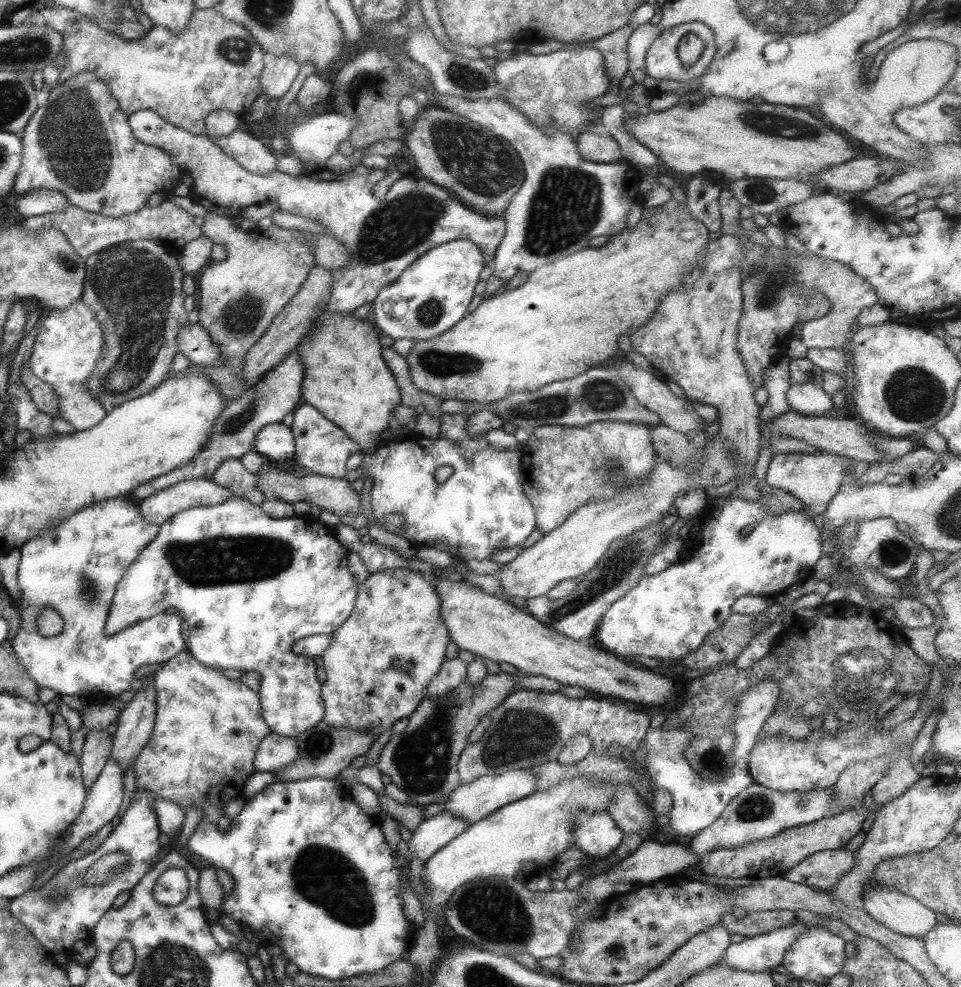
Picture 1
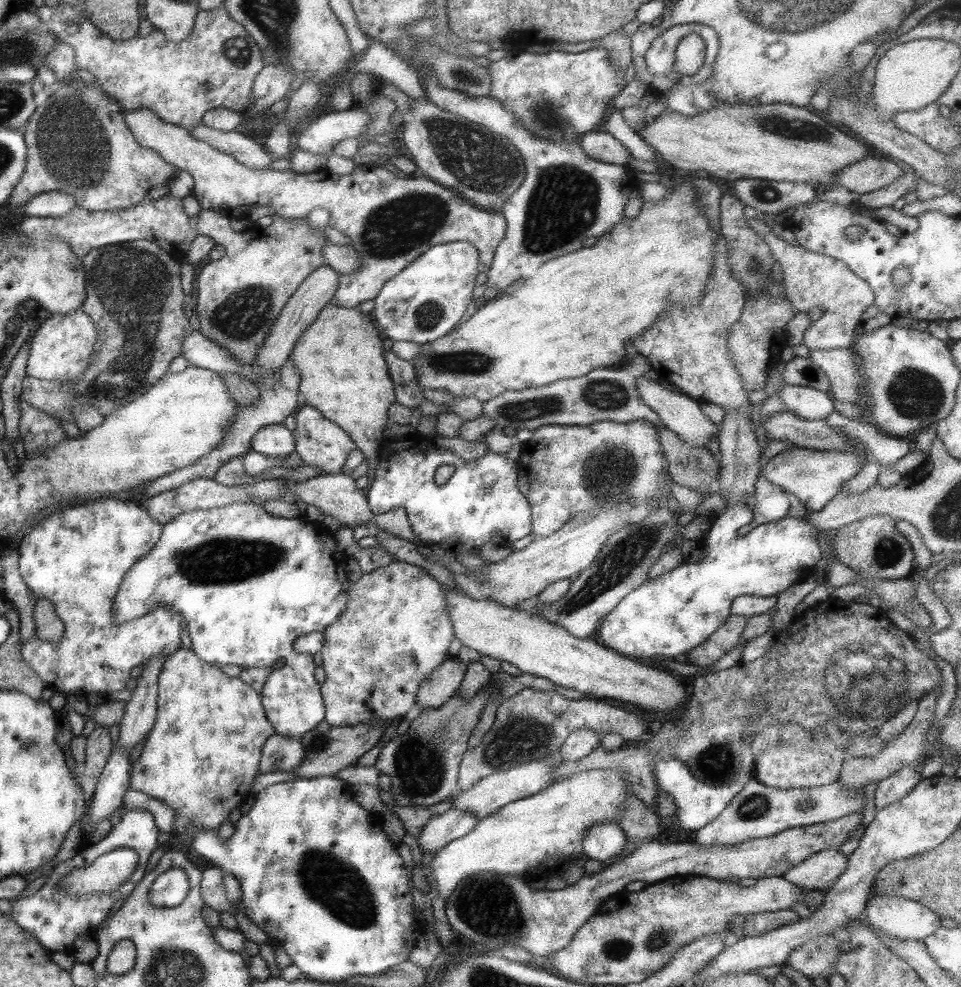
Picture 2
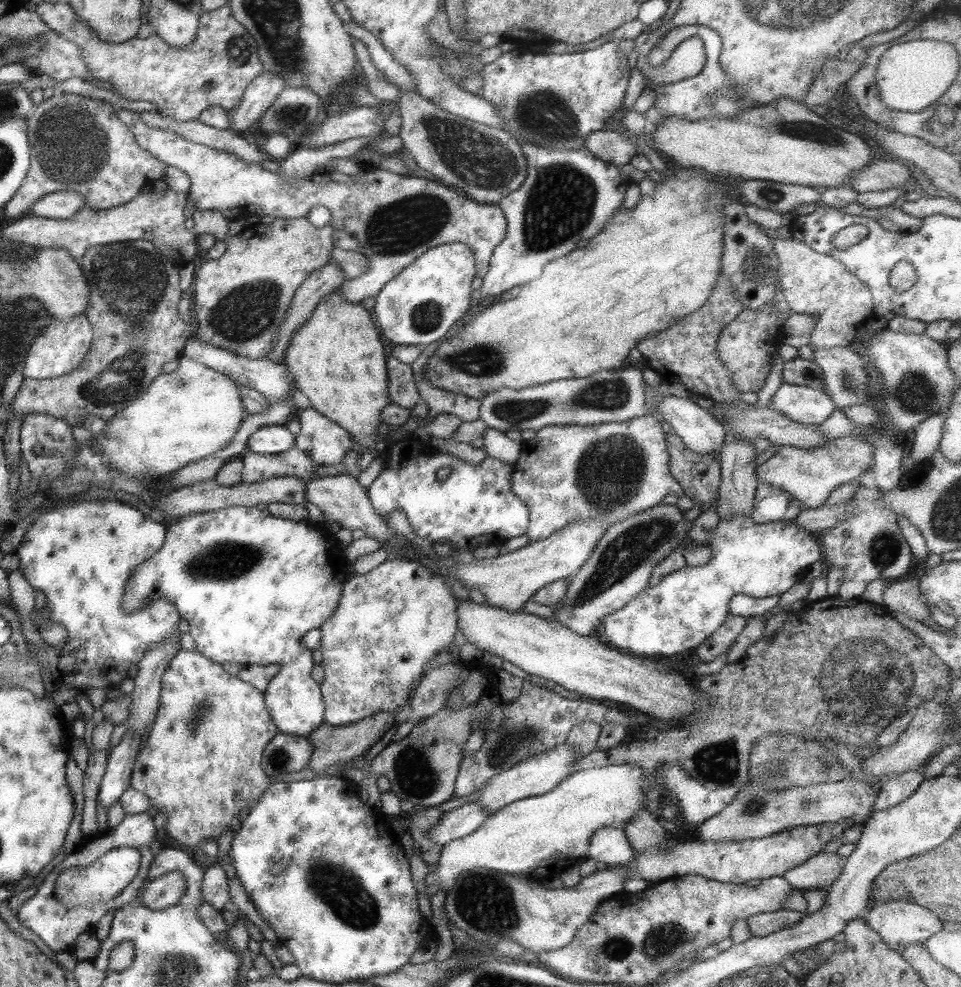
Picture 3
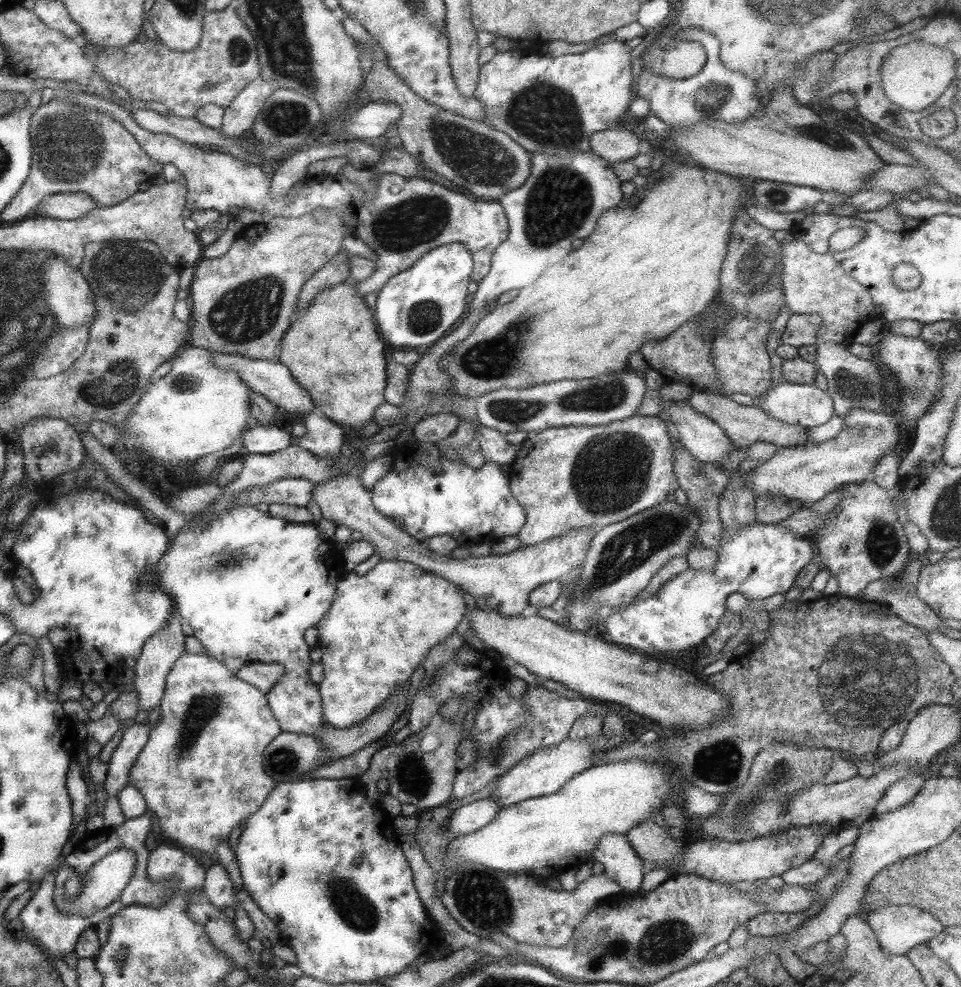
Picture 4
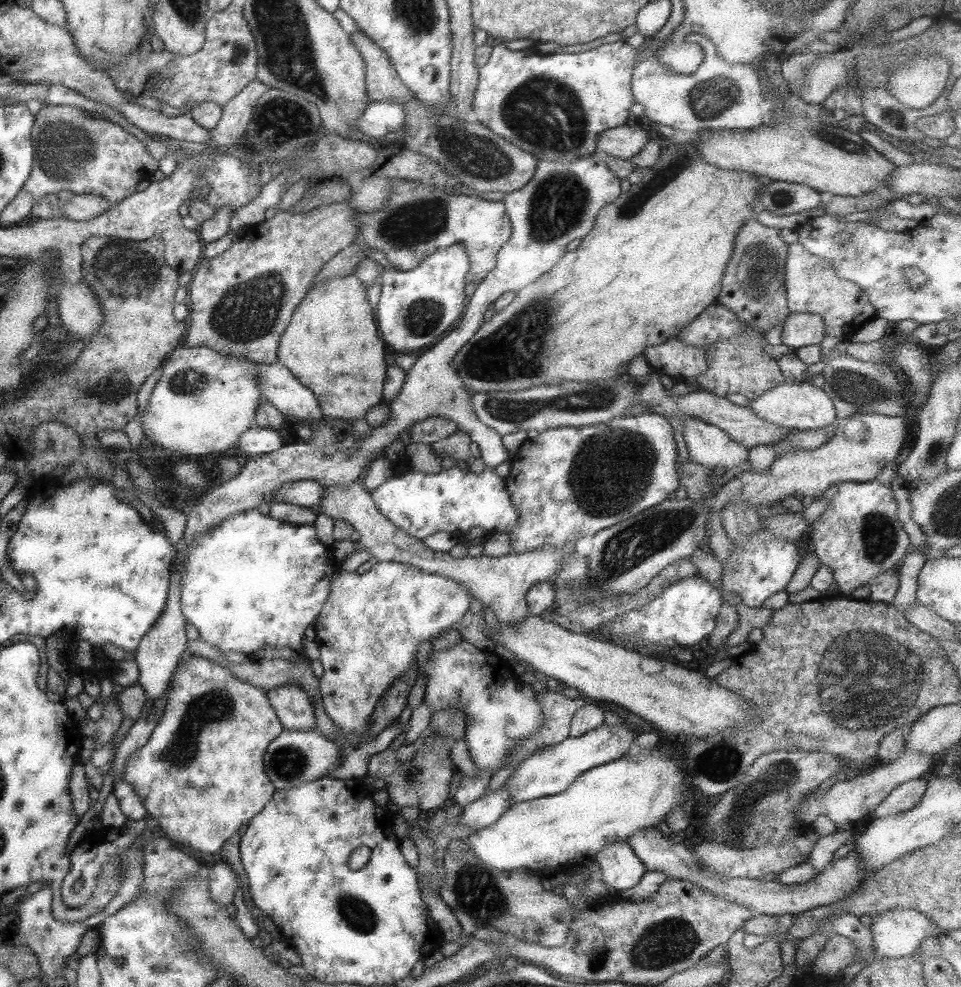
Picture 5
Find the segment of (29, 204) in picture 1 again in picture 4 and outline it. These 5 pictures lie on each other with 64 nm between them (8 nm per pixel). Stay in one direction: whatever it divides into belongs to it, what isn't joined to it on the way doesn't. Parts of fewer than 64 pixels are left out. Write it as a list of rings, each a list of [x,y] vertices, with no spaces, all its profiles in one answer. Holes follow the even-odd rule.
[[[66,192],[46,196],[38,206],[40,217],[48,216],[58,220],[76,220],[98,209],[90,195],[80,192]]]

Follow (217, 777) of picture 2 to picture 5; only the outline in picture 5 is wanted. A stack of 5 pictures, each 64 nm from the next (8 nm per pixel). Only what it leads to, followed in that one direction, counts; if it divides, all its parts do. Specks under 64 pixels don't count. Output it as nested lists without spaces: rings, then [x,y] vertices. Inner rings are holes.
[[[191,655],[183,663],[180,663],[174,671],[172,680],[170,680],[167,690],[167,703],[161,715],[159,723],[152,731],[150,738],[140,747],[137,748],[126,760],[123,768],[123,779],[130,784],[136,791],[136,794],[142,801],[142,806],[146,809],[148,816],[156,818],[160,828],[164,828],[162,832],[172,838],[178,840],[194,850],[200,852],[221,851],[221,848],[234,833],[238,833],[240,828],[246,826],[249,820],[256,816],[270,802],[275,786],[272,784],[270,777],[266,774],[263,756],[268,745],[284,730],[280,719],[277,717],[277,712],[268,700],[268,694],[256,686],[247,684],[245,681],[240,681],[234,676],[228,667],[218,664],[213,660],[208,660],[206,657]]]

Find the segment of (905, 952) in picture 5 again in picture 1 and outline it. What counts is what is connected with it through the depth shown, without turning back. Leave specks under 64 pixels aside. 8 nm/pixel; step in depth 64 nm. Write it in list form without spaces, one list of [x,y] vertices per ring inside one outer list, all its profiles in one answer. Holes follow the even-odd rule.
[[[872,882],[863,894],[863,907],[872,920],[902,936],[923,938],[938,924],[936,913],[914,897]]]

